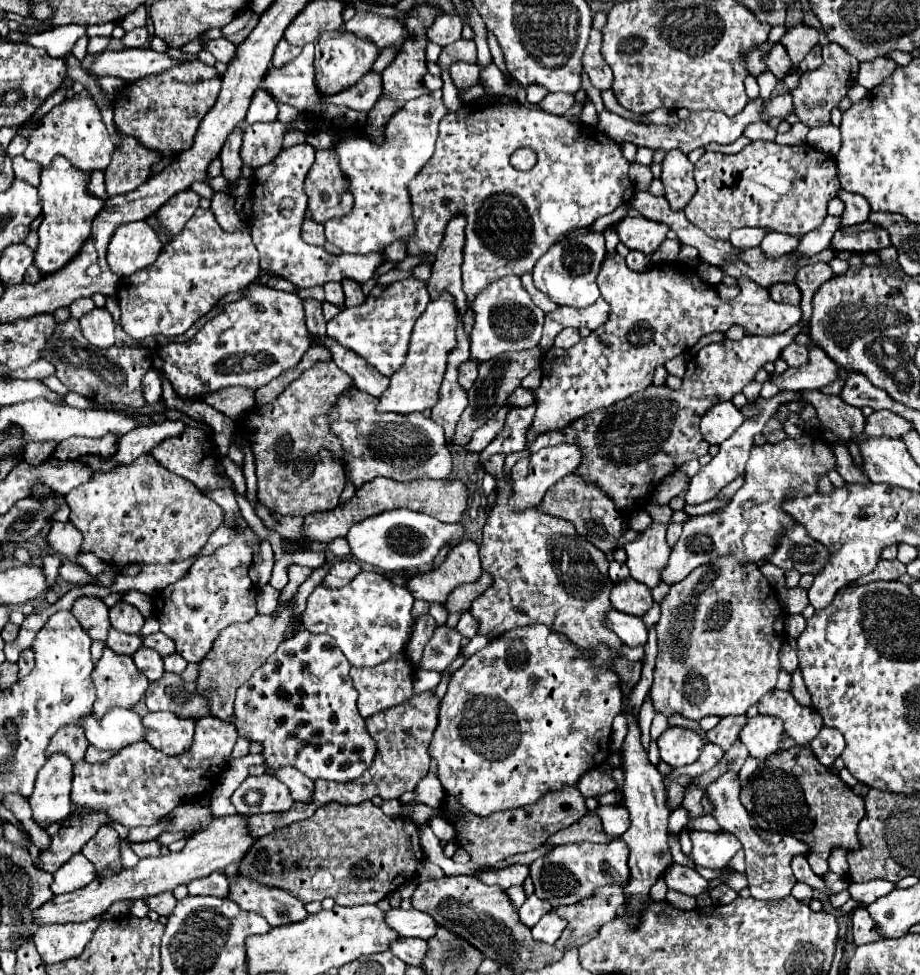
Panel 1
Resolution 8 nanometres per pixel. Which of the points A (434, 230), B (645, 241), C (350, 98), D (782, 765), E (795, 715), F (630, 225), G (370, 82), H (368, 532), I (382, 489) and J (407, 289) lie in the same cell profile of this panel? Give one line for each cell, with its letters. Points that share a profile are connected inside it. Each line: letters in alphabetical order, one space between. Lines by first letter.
A
B F
C G
D
E
H
I
J

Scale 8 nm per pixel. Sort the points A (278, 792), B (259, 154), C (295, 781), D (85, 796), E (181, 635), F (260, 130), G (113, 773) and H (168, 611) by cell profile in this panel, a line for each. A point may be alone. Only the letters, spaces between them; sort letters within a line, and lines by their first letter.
A
B F
C
D G
E H

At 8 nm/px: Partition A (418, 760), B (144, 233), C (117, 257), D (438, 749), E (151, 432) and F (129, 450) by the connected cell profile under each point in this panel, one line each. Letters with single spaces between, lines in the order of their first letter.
A
B C
D
E F

